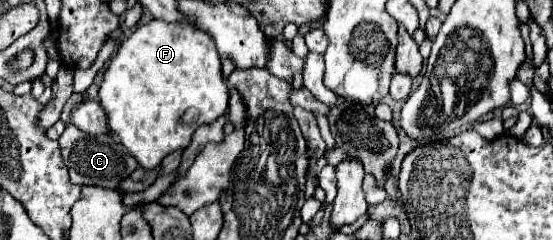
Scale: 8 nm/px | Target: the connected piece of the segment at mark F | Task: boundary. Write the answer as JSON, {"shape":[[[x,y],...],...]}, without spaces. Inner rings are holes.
{"shape":[[[150,20],[136,28],[120,46],[112,58],[104,80],[100,84],[100,104],[104,106],[110,130],[118,134],[124,148],[146,170],[160,166],[162,158],[174,150],[184,150],[190,144],[194,130],[202,124],[216,122],[228,108],[228,86],[222,76],[222,62],[216,46],[208,34],[194,28],[188,22],[164,22]]]}

